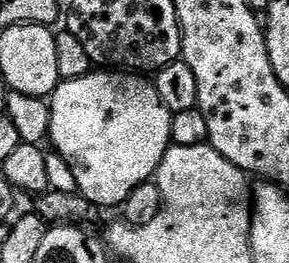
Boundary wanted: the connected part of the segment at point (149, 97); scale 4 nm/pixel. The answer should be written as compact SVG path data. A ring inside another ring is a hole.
M92 70L85 78L64 80L49 97L50 134L53 151L68 162L78 183L78 192L92 206L117 209L136 190L157 173L170 143L170 118L172 113L160 102L153 83L146 78L132 78L121 70Z

